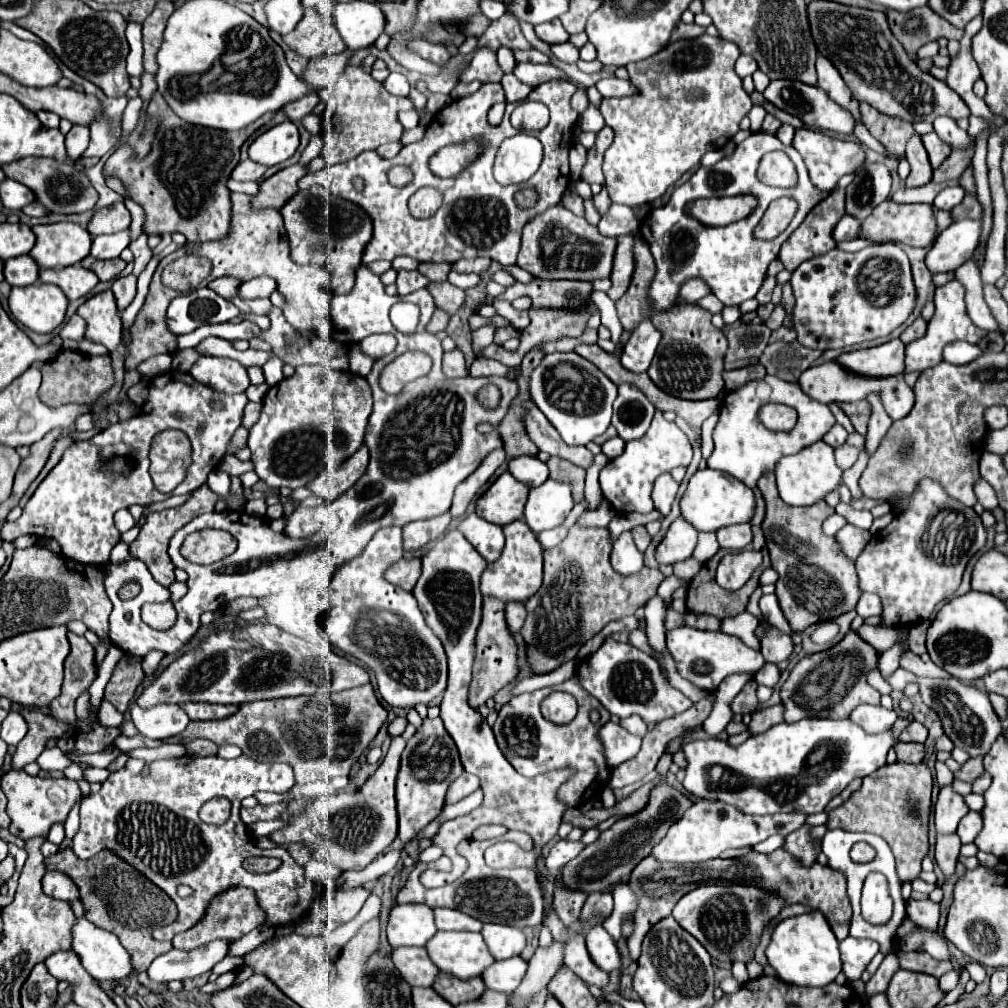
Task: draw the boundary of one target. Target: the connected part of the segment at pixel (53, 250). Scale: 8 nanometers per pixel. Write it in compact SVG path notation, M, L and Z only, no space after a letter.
M73 222L33 226L37 242L29 252L41 268L67 268L91 252L91 234Z

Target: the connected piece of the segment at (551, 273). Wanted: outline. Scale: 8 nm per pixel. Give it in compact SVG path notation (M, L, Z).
M553 206L523 228L521 252L517 266L542 279L603 280L609 278L615 258L617 238L603 236L597 226L575 216L563 206Z

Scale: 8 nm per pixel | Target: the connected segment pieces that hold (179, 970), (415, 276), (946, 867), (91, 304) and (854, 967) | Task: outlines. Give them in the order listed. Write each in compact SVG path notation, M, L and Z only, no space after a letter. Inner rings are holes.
M215 940L207 946L195 950L169 950L157 956L149 966L149 978L155 982L173 982L173 980L189 980L199 974L205 974L219 960L227 956L227 940Z
M397 270L397 294L409 294L415 292L419 288L425 288L429 284L429 280L425 276L421 276L421 272L417 270Z
M949 834L949 836L937 836L937 844L935 844L935 862L941 868L941 872L945 876L953 876L955 874L955 866L959 862L959 836L957 834Z
M111 290L95 294L87 302L83 302L77 314L87 322L87 330L85 330L87 340L95 344L103 344L109 352L121 346L123 324Z
M845 938L841 942L841 960L843 960L843 972L847 974L847 980L859 980L865 972L871 958L879 952L879 944L869 938Z

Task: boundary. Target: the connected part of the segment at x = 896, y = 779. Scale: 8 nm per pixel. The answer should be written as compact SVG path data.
M885 764L875 774L863 778L859 790L855 790L847 802L831 810L827 828L843 828L849 832L871 832L887 840L891 846L899 878L903 882L917 878L921 872L921 860L929 852L927 822L931 810L931 772L921 764Z

